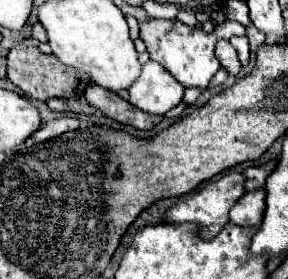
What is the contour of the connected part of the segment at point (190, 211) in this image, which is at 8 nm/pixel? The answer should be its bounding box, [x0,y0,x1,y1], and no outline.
[164,173,244,241]

